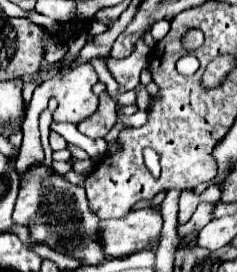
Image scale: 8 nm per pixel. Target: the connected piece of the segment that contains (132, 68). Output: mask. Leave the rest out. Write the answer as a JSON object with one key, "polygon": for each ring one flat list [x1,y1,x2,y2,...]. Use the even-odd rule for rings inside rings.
{"polygon":[[152,25,146,28,146,32,142,34,142,38,136,42,136,48,134,52,124,58,124,60,112,60,112,58,104,58,106,64,108,64,108,70,114,74,114,78,118,80,120,84,120,92,126,92,126,90,134,90,138,84,140,84,140,72,144,66,148,66,148,60,150,60,150,54,148,54,148,46,144,44,144,36,150,32]]}

